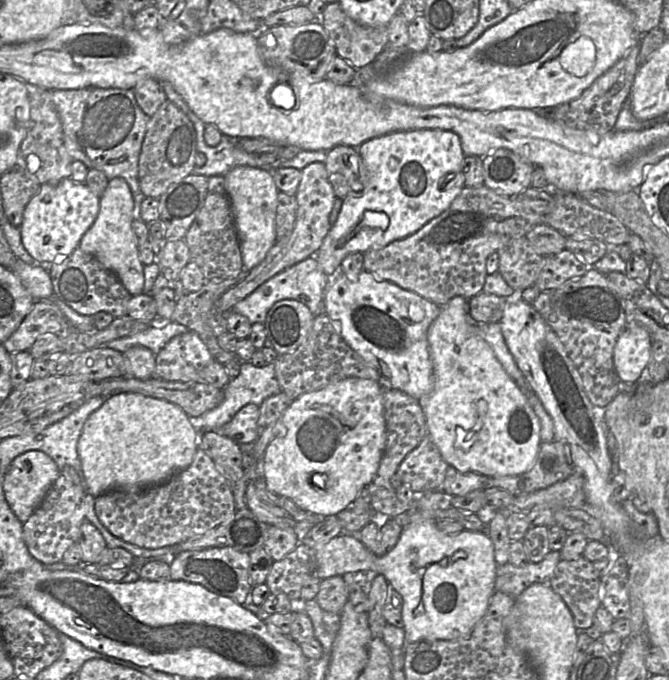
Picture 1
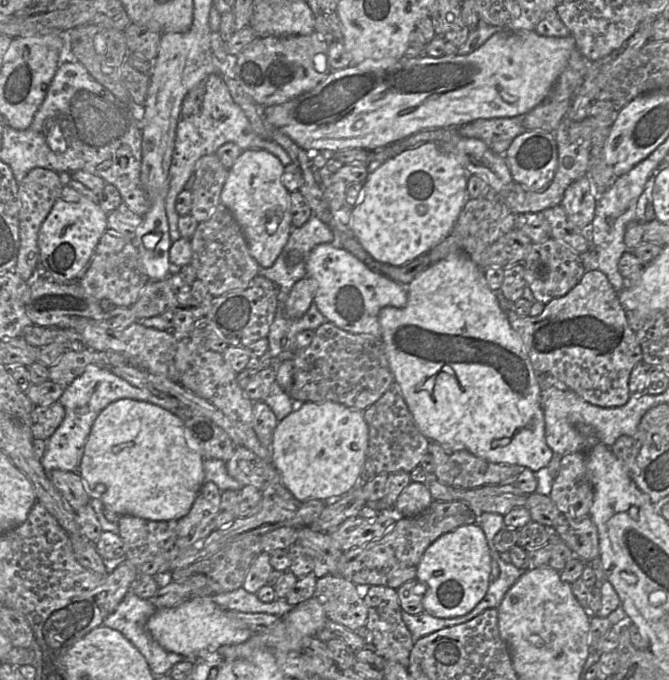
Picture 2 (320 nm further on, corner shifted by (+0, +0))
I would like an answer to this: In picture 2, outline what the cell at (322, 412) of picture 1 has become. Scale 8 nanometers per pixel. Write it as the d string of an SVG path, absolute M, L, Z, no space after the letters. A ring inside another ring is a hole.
M293 401L293 411L276 425L270 449L283 485L296 499L326 501L359 485L369 440L363 412L331 401Z

